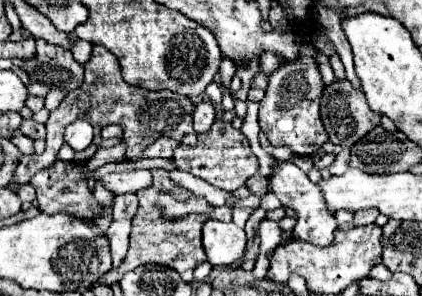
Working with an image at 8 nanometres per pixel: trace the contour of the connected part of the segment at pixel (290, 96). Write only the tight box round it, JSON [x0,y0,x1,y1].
[259,57,327,157]

